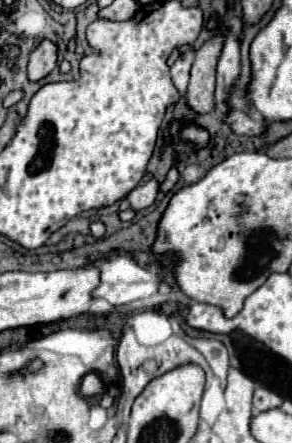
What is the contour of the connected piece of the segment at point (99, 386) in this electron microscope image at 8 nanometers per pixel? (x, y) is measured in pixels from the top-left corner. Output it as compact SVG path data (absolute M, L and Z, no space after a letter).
M88 373L88 375L84 375L80 387L82 387L80 393L82 393L84 397L98 397L102 407L112 407L114 397L108 393L108 387L106 387L106 383L102 381L102 377L100 377L98 373Z

